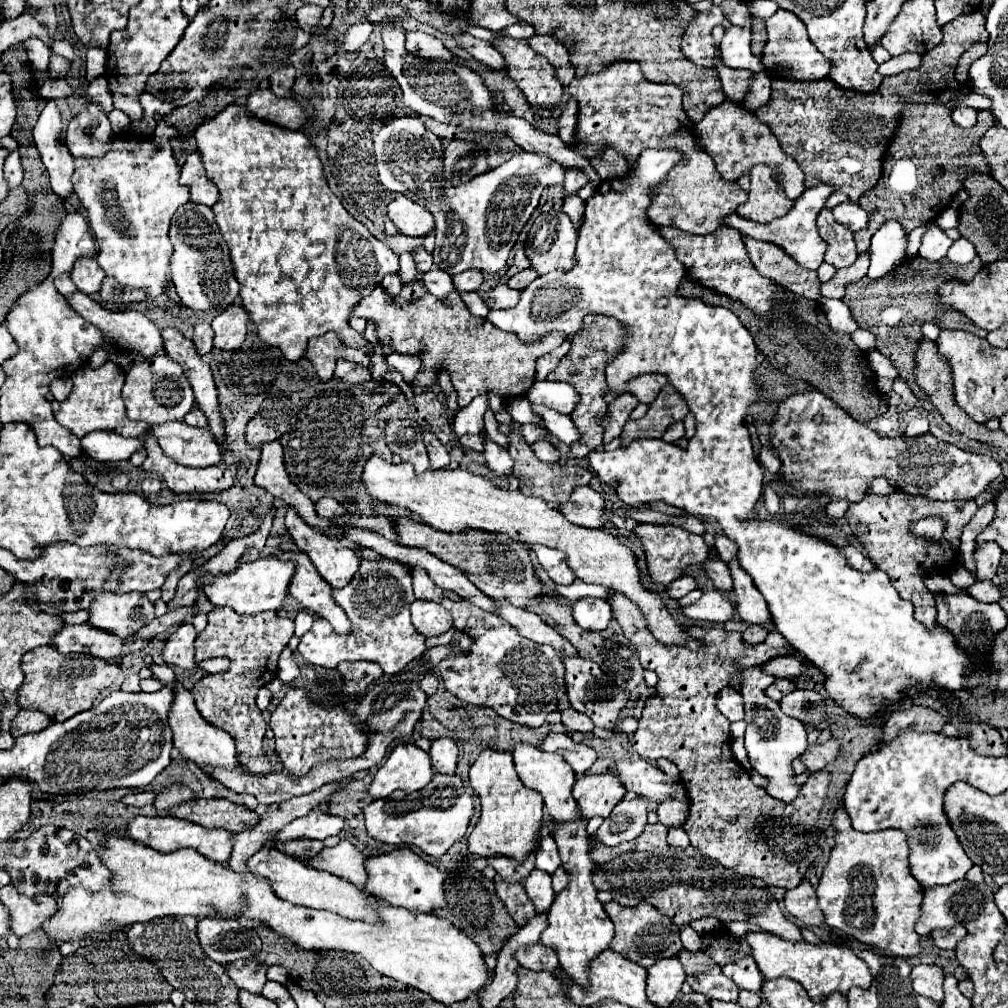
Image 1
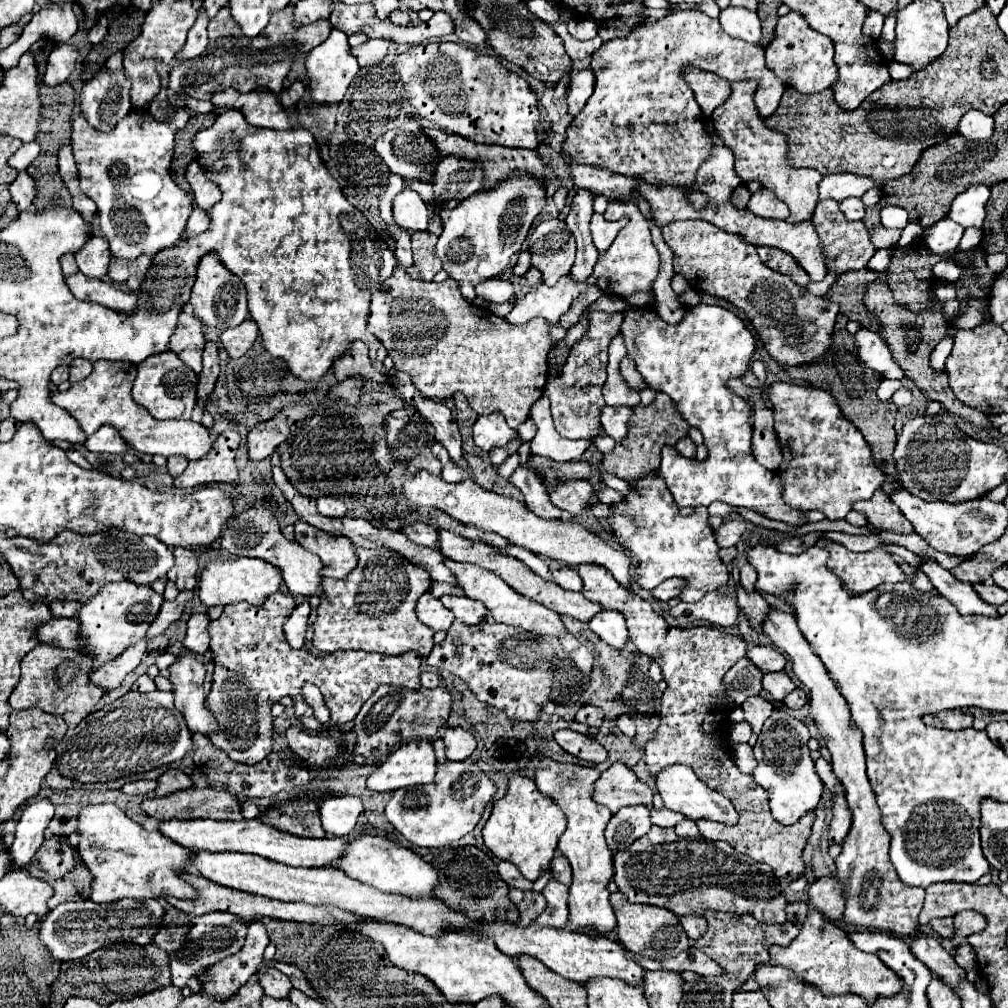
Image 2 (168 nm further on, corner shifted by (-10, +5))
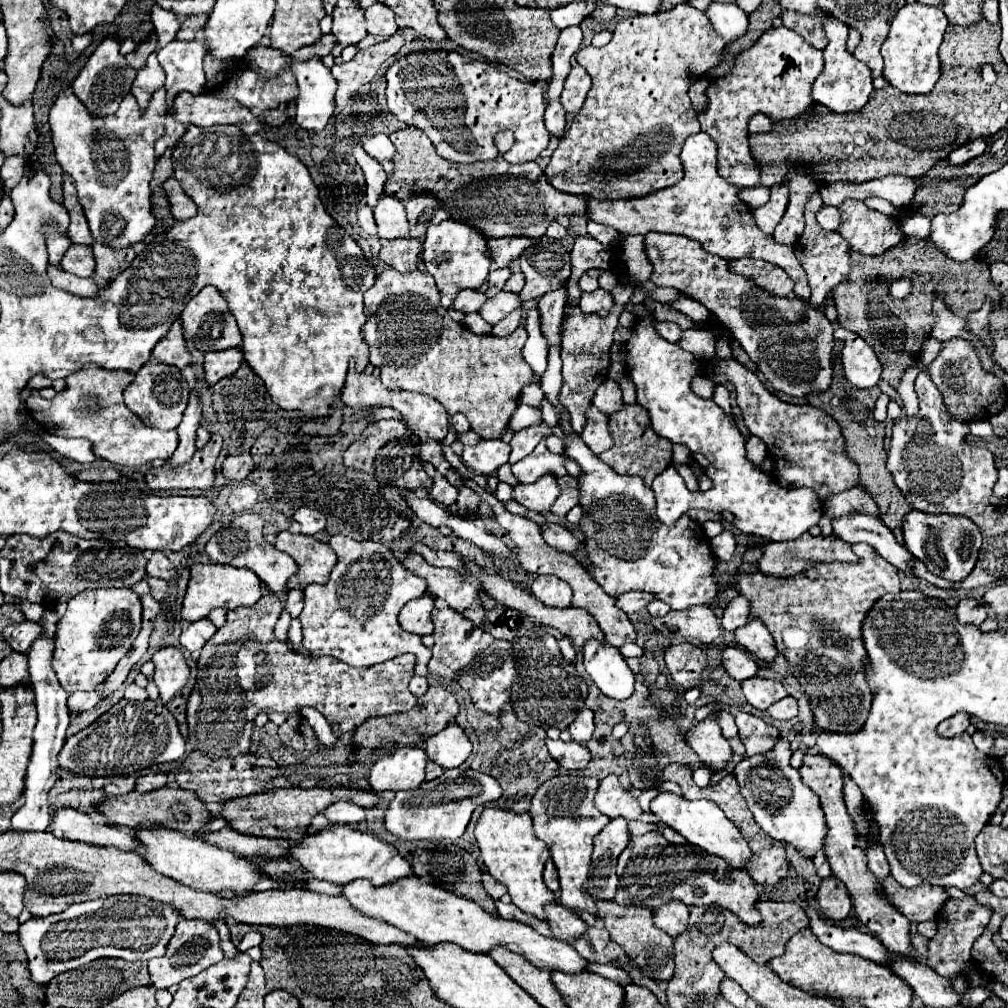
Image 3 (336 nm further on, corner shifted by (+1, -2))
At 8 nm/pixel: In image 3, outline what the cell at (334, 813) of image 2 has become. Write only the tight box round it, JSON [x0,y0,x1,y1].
[324,801,366,825]

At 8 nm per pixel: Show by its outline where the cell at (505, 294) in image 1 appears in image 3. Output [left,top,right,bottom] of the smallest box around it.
[454,289,486,313]

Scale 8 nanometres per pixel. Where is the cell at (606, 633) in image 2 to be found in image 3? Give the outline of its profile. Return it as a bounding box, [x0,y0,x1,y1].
[584,639,634,699]

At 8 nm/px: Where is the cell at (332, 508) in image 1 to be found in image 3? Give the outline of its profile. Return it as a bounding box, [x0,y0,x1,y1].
[294,507,326,535]

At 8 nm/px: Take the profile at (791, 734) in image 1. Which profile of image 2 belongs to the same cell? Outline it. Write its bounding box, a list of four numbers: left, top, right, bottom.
[753,708,823,826]

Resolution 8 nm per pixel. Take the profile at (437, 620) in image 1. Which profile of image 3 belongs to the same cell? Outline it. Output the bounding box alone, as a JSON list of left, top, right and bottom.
[398,595,434,635]

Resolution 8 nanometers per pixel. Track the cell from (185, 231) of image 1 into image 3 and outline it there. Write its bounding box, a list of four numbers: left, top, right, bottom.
[182,285,242,351]

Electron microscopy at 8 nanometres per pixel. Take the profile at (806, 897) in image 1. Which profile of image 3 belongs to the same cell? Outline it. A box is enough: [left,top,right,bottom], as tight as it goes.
[814,877,852,921]

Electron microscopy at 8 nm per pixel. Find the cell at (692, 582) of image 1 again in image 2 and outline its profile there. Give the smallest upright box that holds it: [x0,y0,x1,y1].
[651,578,685,602]

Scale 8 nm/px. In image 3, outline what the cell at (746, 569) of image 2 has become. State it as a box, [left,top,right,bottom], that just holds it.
[722,595,750,631]

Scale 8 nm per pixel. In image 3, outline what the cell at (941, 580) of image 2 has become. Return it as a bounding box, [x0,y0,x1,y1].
[832,515,918,579]

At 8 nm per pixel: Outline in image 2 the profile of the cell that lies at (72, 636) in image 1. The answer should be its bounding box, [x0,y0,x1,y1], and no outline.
[37,618,81,648]

